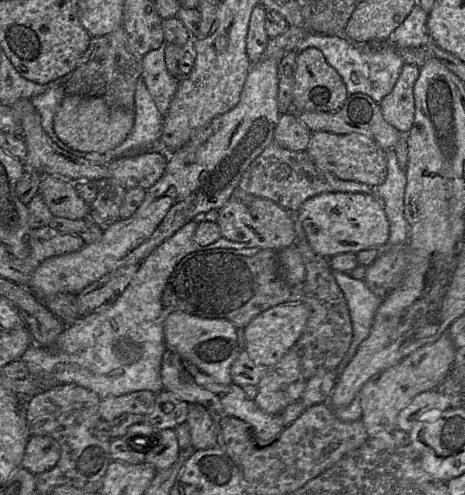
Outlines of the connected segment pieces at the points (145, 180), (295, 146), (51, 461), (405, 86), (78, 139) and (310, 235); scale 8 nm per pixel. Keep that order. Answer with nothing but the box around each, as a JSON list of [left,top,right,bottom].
[[109,151,168,191],[274,112,311,151],[20,435,60,475],[380,64,420,135],[54,94,134,153],[294,192,389,258]]

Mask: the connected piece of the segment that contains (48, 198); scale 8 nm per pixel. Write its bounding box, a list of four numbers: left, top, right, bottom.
[38,174,89,220]

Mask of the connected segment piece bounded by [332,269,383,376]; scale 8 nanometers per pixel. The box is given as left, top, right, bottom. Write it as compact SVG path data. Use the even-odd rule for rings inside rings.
M333 269L332 273L345 296L352 322L352 341L337 367L339 376L354 357L359 345L369 336L375 313L383 299L372 293L363 279L355 279Z

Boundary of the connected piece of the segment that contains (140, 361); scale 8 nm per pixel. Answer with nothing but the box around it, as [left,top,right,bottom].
[21,220,254,399]

